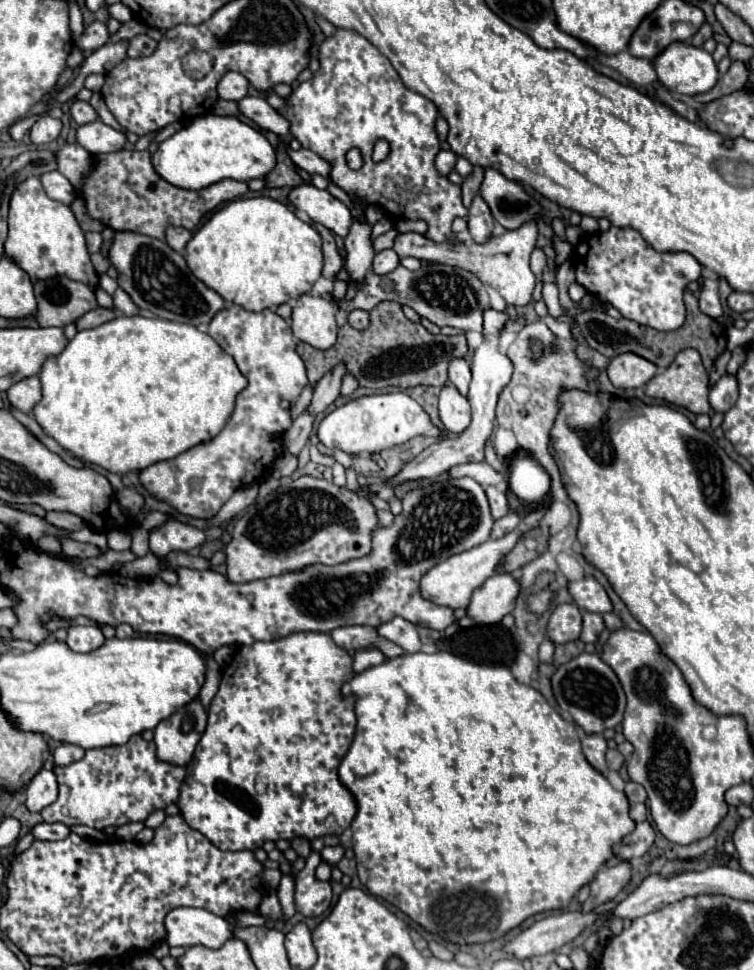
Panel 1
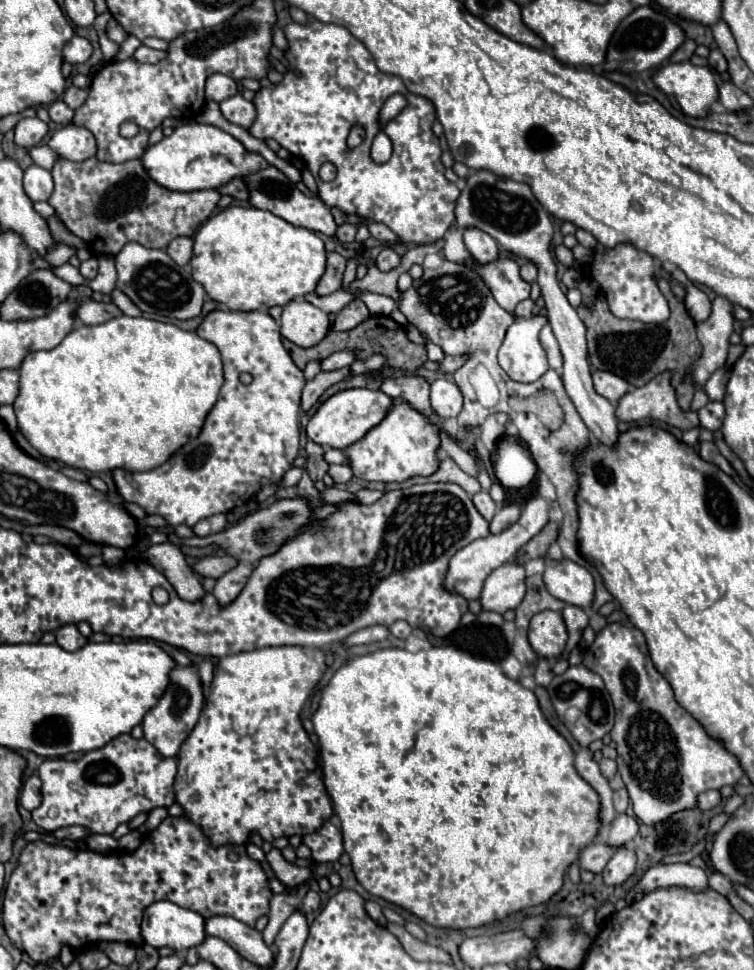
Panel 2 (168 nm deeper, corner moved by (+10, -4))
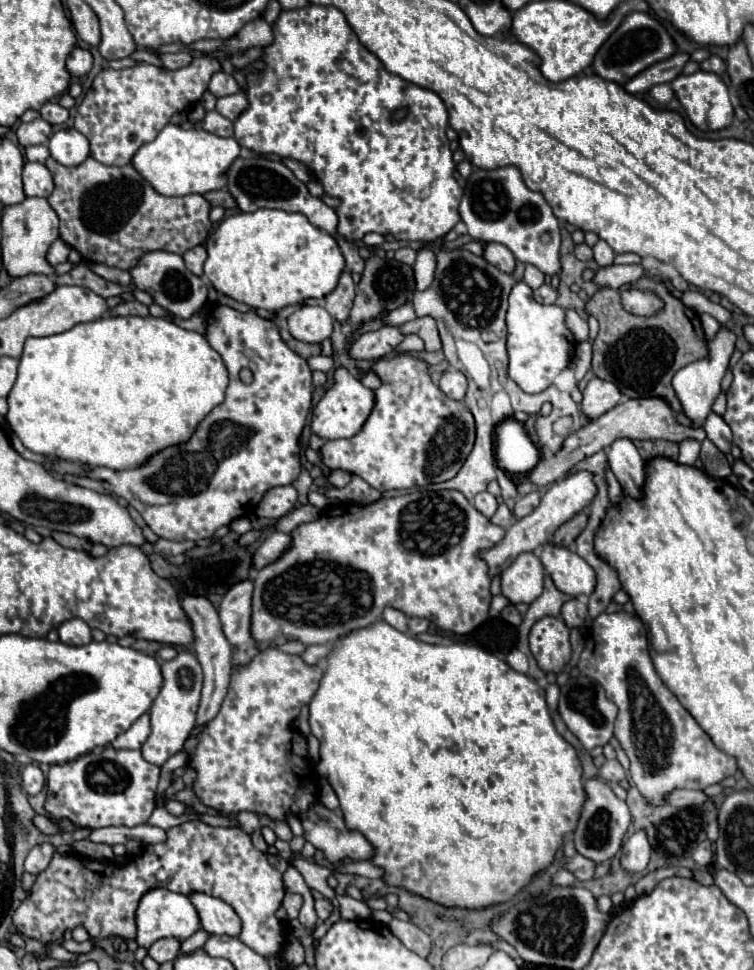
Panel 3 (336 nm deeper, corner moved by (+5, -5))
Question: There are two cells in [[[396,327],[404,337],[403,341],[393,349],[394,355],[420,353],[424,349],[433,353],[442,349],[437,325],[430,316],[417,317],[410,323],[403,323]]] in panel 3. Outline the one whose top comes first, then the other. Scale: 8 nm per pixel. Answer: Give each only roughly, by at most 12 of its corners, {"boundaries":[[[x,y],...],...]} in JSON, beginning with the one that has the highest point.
{"boundaries":[[[417,317],[396,326],[401,334],[416,334],[427,352],[442,349],[435,320]],[[406,334],[393,354],[414,354],[424,350],[423,340]]]}

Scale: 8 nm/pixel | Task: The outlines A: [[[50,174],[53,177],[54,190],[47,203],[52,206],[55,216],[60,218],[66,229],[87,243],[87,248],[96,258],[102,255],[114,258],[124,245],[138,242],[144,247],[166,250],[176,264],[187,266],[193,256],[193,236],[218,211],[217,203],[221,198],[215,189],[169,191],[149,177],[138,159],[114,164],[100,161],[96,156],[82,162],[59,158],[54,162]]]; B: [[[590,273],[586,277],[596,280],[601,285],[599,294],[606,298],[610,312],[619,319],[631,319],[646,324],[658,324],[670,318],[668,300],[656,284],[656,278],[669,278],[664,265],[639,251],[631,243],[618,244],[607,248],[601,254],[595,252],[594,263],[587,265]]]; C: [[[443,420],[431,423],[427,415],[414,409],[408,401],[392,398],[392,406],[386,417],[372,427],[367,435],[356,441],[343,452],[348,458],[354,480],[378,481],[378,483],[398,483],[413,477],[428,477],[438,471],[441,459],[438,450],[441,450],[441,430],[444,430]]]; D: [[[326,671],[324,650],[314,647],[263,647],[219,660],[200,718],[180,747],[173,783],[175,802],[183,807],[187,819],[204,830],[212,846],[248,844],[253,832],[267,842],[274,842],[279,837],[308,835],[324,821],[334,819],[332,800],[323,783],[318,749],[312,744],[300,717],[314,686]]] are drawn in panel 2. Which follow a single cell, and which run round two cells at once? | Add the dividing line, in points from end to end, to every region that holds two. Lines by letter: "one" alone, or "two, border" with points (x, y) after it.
A: two, border (192, 238), (189, 236), (176, 236), (167, 245), (166, 249)
B: one
C: one
D: one

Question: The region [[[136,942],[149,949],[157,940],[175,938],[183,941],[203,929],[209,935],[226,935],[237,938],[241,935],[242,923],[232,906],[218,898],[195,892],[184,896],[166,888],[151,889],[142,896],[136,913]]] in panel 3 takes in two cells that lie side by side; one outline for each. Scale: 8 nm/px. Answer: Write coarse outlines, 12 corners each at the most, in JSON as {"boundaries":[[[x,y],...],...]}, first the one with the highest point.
{"boundaries":[[[151,889],[137,908],[136,942],[187,940],[202,929],[189,897]],[[200,892],[188,897],[209,935],[241,935],[232,906]]]}

